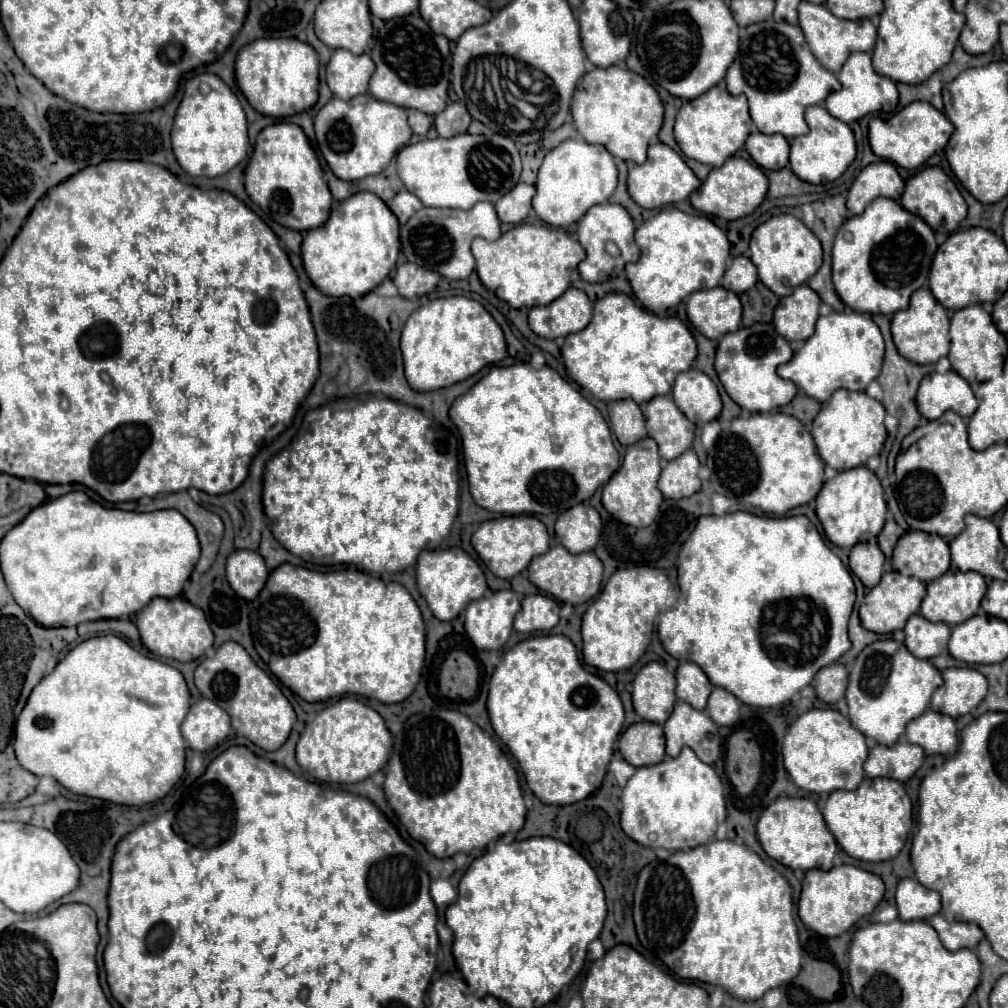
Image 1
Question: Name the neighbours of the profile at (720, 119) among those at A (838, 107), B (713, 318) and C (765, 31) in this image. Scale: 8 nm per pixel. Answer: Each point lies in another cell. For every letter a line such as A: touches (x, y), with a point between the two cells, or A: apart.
A: apart
B: apart
C: touches (735, 95)

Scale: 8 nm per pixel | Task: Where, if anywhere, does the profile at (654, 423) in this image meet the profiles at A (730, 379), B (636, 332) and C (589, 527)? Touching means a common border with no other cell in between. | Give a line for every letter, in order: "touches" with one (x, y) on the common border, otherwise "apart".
A: apart
B: touches (654, 397)
C: apart

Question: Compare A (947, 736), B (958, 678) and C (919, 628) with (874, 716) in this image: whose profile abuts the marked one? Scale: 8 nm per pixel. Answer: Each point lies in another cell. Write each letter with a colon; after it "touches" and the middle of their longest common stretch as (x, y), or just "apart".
A: touches (911, 720)
B: touches (936, 689)
C: touches (912, 653)

